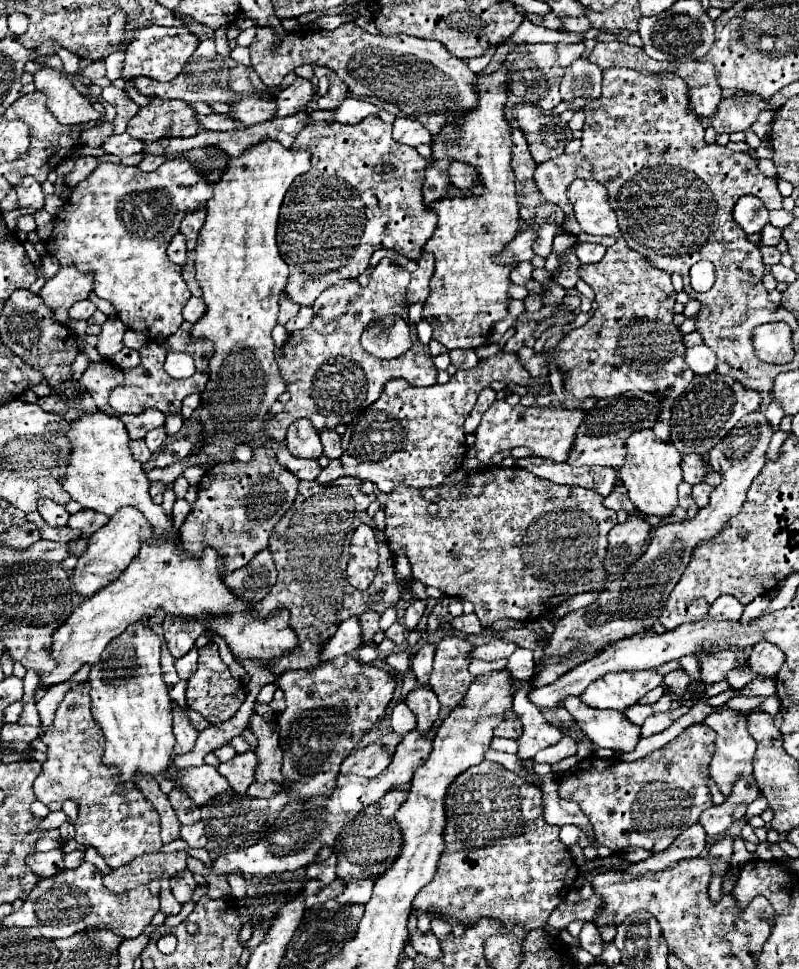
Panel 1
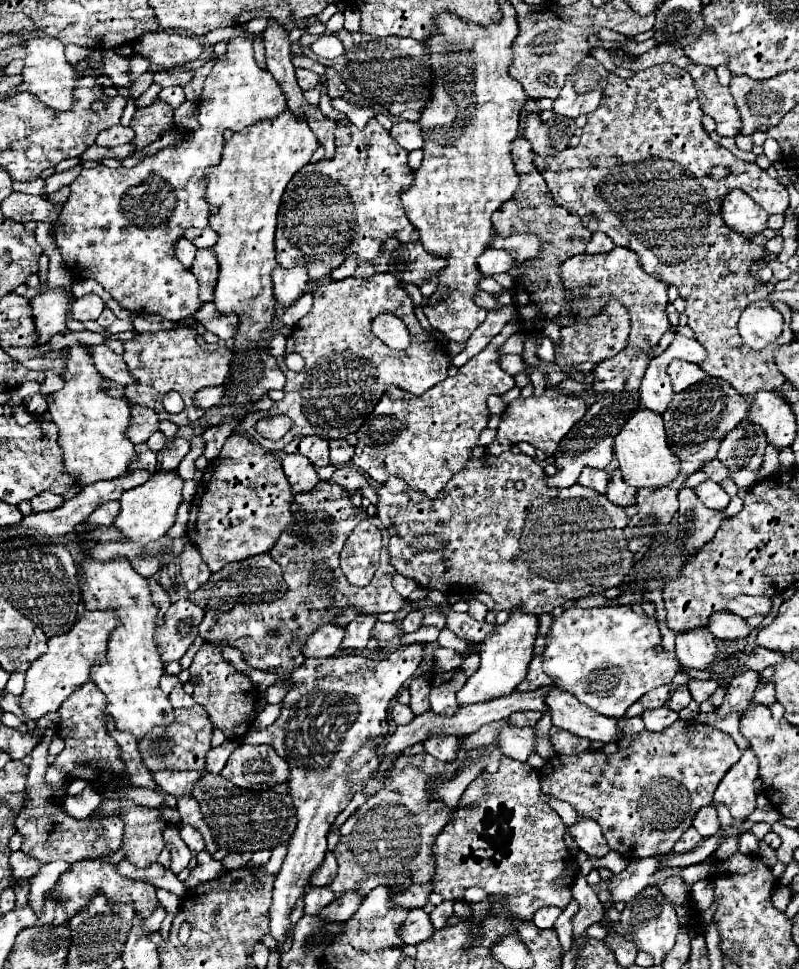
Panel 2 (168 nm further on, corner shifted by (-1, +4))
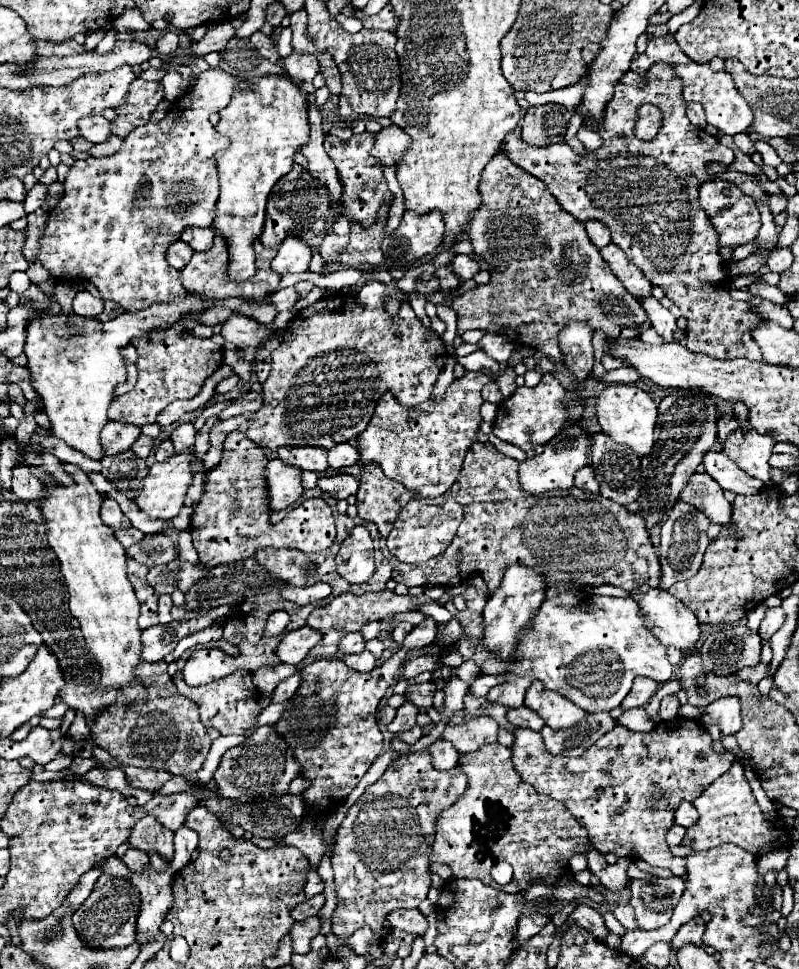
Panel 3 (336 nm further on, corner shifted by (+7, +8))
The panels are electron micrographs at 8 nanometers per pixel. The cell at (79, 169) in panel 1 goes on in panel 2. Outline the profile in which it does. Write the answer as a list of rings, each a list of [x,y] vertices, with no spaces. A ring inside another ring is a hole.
[[[77,165],[77,167],[73,167],[73,169],[67,169],[67,171],[63,171],[63,173],[53,173],[51,177],[45,179],[43,197],[47,197],[47,195],[59,191],[59,189],[65,187],[65,185],[69,185],[69,183],[79,175],[79,173],[81,173],[81,165]]]

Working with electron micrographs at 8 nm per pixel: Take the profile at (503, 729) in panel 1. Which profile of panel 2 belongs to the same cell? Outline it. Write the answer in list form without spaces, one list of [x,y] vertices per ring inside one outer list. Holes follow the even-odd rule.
[[[519,711],[509,717],[509,723],[515,727],[535,727],[541,717],[543,717],[543,713],[539,713],[539,711]]]

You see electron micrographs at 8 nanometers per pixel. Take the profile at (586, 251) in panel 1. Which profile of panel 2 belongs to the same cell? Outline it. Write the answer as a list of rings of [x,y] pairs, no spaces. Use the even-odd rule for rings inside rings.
[[[593,233],[593,239],[587,245],[587,253],[609,253],[613,249],[613,241],[605,233]]]

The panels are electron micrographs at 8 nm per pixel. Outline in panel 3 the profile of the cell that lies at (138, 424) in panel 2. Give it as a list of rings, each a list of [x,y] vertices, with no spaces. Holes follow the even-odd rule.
[[[109,421],[101,431],[101,441],[105,443],[105,453],[115,455],[117,451],[127,451],[137,437],[141,435],[141,429],[135,425]]]

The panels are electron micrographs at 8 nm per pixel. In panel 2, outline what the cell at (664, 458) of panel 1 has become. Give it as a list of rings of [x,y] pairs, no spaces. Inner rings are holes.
[[[637,407],[633,415],[627,419],[625,427],[615,435],[615,457],[619,461],[619,469],[625,475],[625,481],[637,489],[659,489],[665,483],[671,483],[679,475],[679,459],[671,453],[663,419],[655,411],[649,411],[647,407]]]

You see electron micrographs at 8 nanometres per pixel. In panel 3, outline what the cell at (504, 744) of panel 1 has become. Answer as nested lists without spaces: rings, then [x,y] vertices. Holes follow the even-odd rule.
[[[427,749],[403,755],[395,759],[387,771],[365,789],[359,801],[349,809],[347,817],[337,829],[335,847],[331,865],[335,871],[335,891],[337,891],[337,907],[333,911],[333,933],[337,937],[347,937],[355,929],[369,925],[379,939],[391,931],[387,915],[397,907],[419,907],[419,903],[427,897],[431,887],[431,843],[433,843],[433,827],[439,813],[451,807],[457,797],[467,789],[467,775],[461,765],[455,765],[449,771],[437,771],[431,765],[431,755]]]

